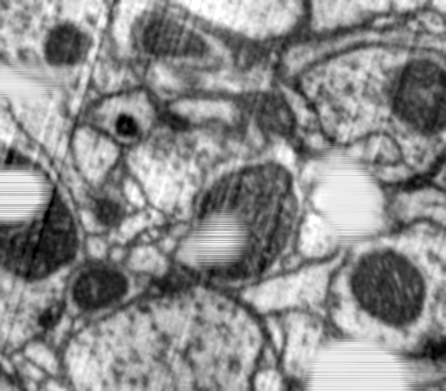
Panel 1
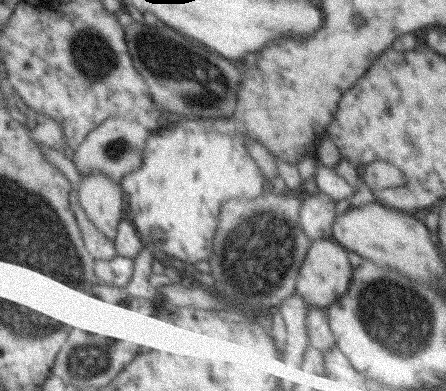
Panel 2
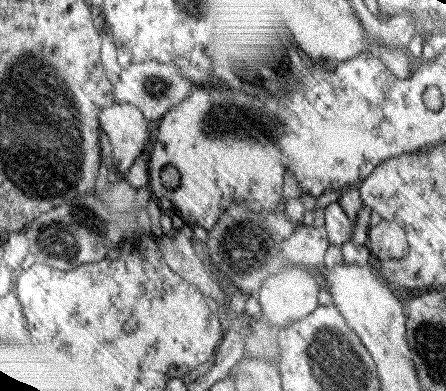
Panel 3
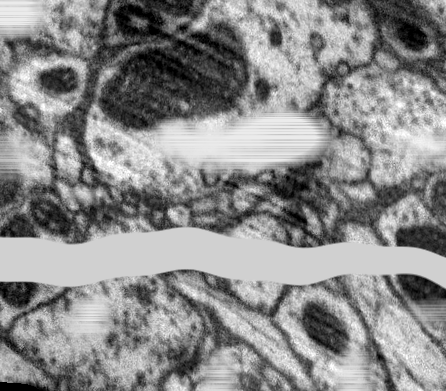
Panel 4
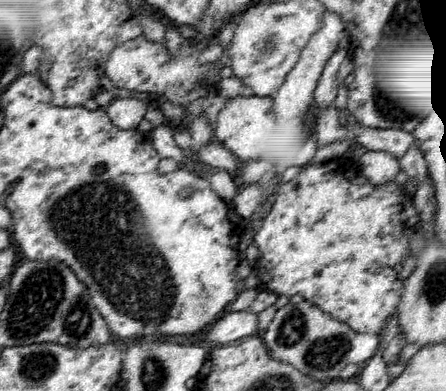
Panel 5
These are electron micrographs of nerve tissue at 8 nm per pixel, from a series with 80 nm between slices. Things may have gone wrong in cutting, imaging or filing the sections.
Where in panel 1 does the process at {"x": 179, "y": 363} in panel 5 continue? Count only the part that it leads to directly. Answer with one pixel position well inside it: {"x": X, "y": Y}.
{"x": 129, "y": 116}

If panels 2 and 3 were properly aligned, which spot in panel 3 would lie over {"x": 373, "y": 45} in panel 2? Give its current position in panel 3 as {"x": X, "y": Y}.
{"x": 433, "y": 130}

